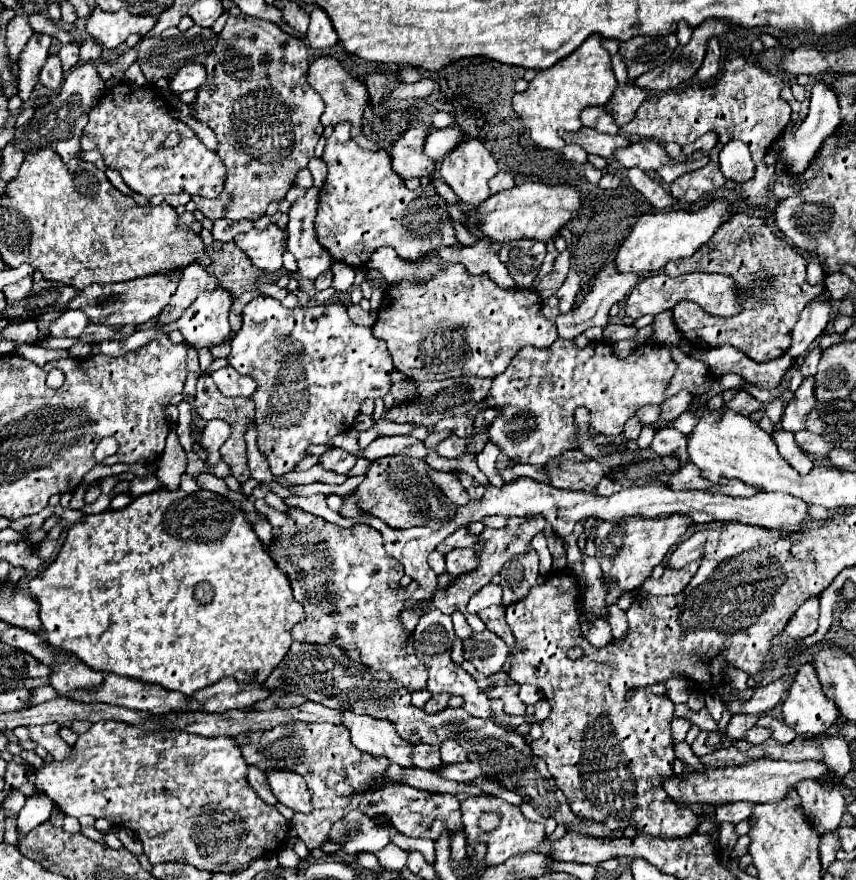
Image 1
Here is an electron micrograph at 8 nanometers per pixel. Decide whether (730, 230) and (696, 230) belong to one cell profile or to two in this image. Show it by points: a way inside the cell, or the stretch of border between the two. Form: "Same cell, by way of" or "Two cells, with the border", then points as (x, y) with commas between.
Two cells, with the border (672, 262), (692, 257), (693, 253), (696, 253), (697, 249), (705, 245), (717, 232), (717, 229), (732, 217), (732, 214)

